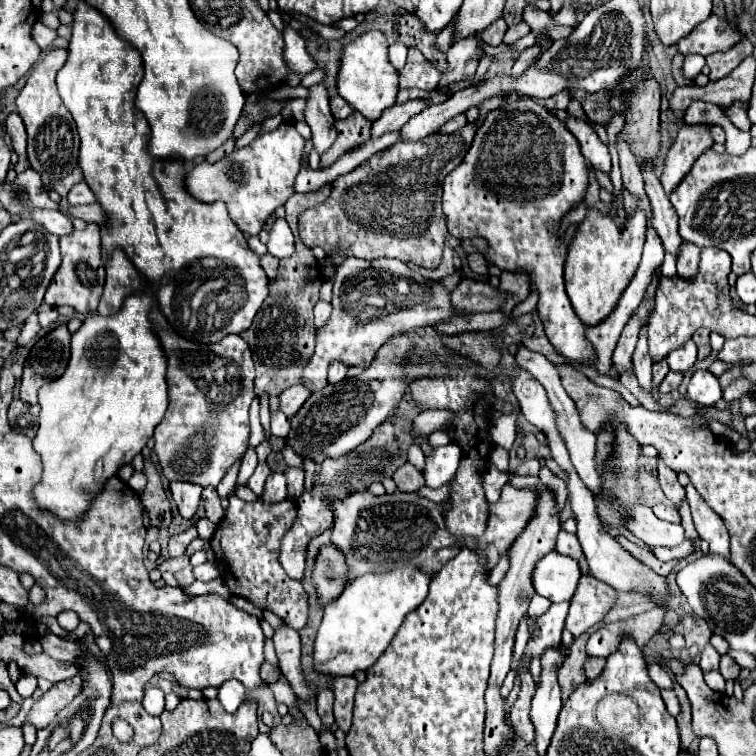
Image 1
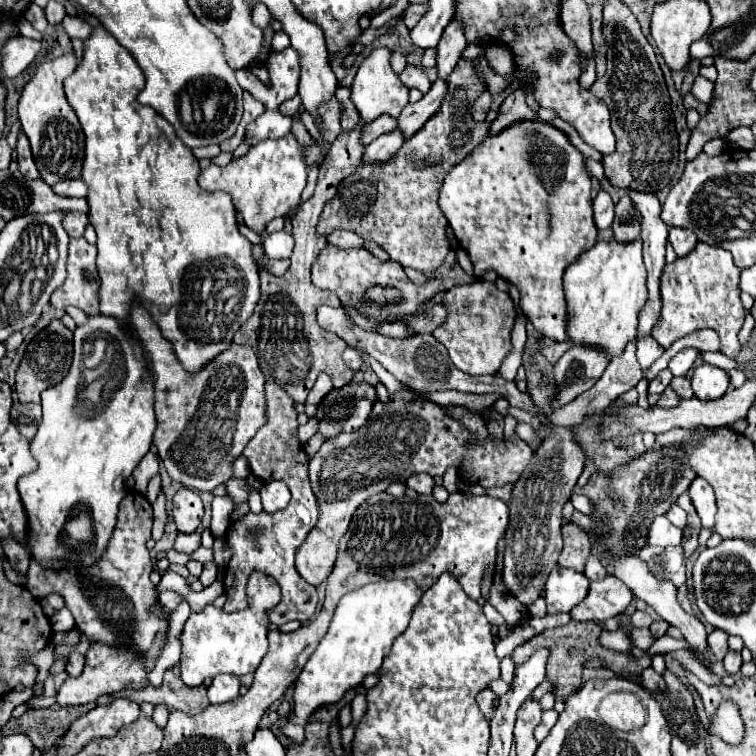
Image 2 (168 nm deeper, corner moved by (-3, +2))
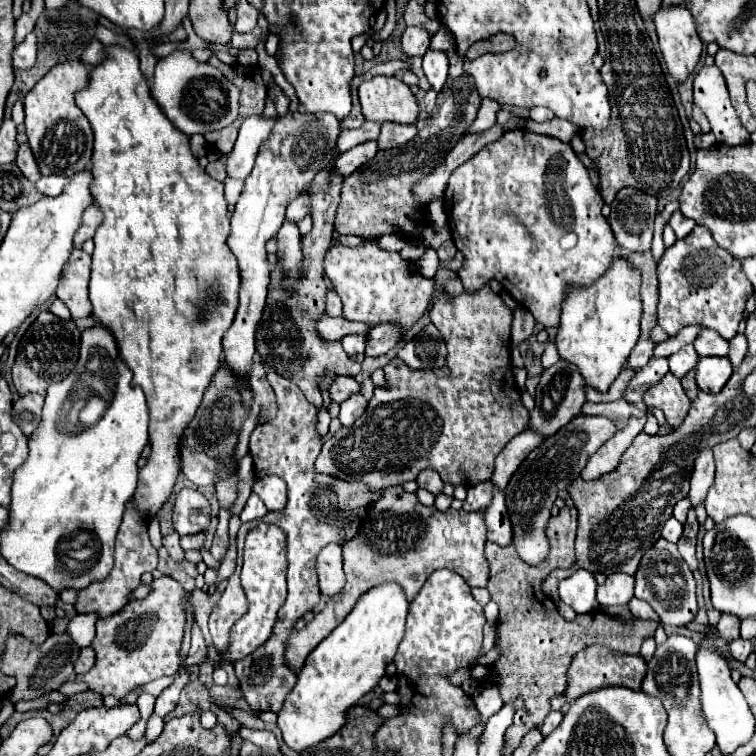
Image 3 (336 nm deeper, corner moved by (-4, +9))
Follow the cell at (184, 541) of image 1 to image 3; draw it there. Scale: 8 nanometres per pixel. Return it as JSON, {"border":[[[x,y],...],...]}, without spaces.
{"border":[[[204,533],[184,535],[184,537],[180,537],[180,545],[182,545],[184,551],[188,551],[188,549],[200,549],[204,545]]]}

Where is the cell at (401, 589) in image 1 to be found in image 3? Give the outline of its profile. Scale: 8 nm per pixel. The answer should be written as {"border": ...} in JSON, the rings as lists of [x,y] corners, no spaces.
{"border":[[[380,583],[380,587],[372,587],[364,595],[360,595],[348,617],[308,655],[302,671],[298,673],[294,691],[286,697],[282,709],[278,711],[278,729],[282,731],[282,739],[290,749],[302,751],[310,745],[316,745],[334,735],[344,725],[346,711],[362,695],[366,695],[370,689],[378,685],[380,677],[386,671],[386,665],[396,655],[396,647],[404,637],[406,615],[408,599],[404,595],[404,589],[398,583]]]}

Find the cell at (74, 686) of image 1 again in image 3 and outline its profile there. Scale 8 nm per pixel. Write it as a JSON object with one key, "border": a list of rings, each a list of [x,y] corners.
{"border":[[[160,577],[160,579],[152,581],[152,593],[148,597],[144,597],[140,601],[130,601],[120,613],[116,613],[112,617],[98,619],[96,621],[96,637],[90,645],[96,651],[96,663],[88,673],[76,675],[76,681],[84,681],[90,691],[96,691],[102,697],[114,695],[114,697],[122,699],[132,689],[146,685],[148,681],[154,681],[154,679],[166,677],[166,675],[174,675],[180,665],[178,653],[180,653],[180,643],[182,643],[184,623],[186,623],[186,613],[180,605],[182,593],[184,593],[184,587],[176,579]]]}

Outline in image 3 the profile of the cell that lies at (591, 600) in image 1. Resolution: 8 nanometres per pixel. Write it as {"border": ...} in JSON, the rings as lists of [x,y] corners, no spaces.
{"border":[[[612,573],[606,577],[604,585],[598,587],[600,605],[624,605],[634,597],[634,577],[626,573]]]}

